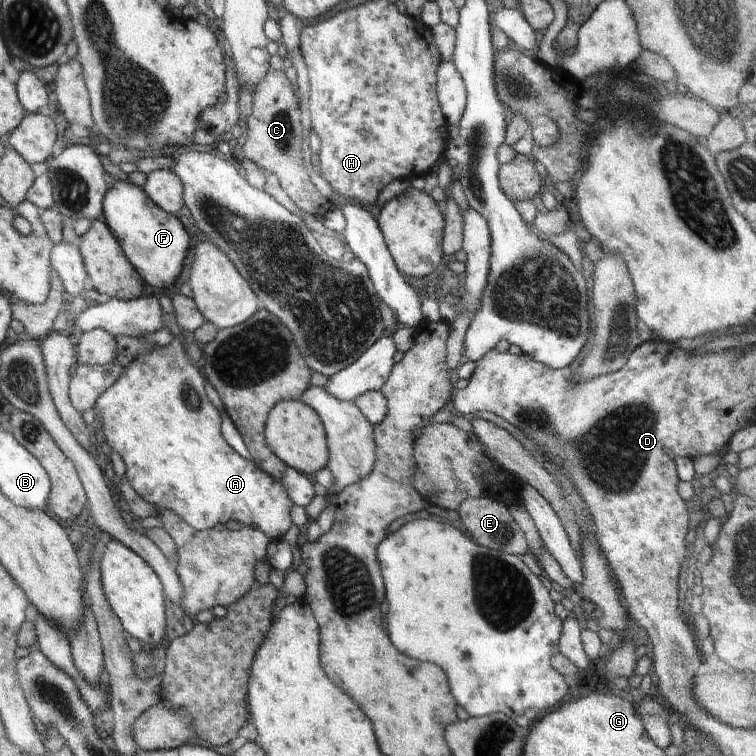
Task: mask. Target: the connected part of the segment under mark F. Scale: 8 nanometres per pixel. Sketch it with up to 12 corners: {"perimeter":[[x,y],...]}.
{"perimeter":[[130,180],[102,216],[145,284],[166,288],[190,248],[179,217]]}

